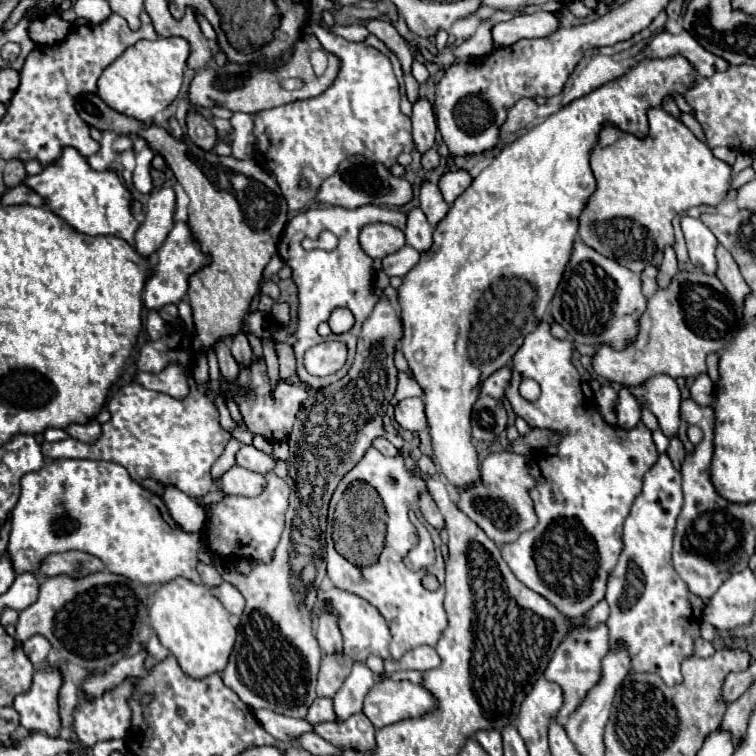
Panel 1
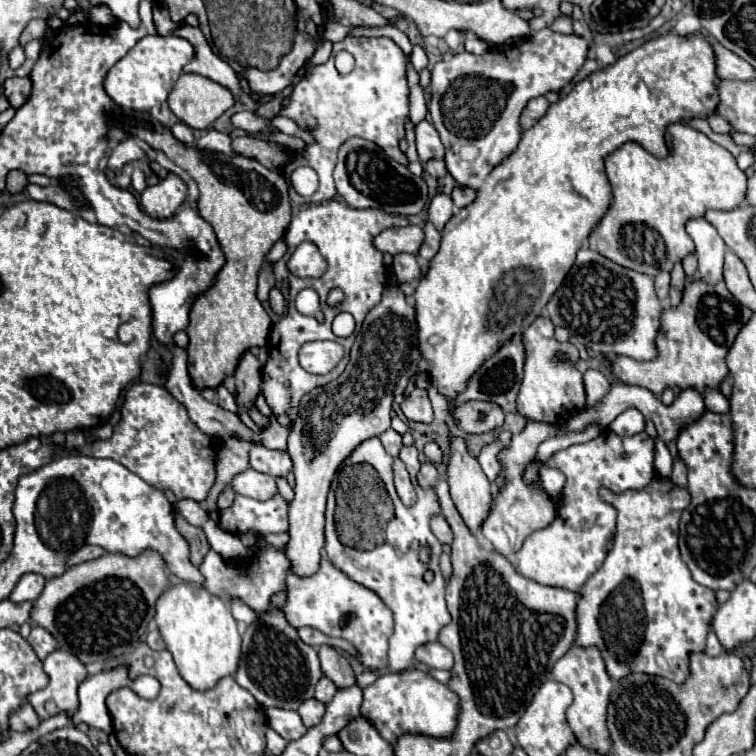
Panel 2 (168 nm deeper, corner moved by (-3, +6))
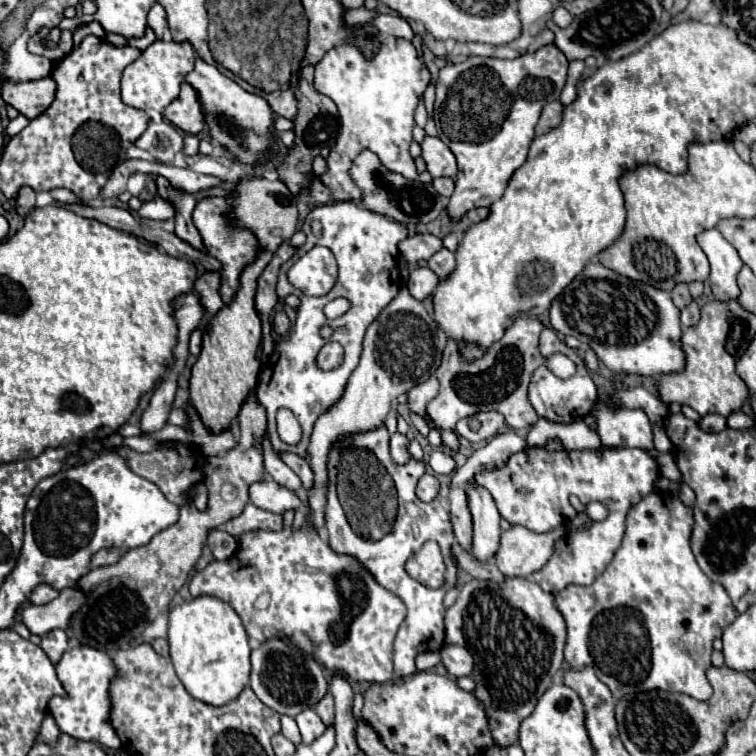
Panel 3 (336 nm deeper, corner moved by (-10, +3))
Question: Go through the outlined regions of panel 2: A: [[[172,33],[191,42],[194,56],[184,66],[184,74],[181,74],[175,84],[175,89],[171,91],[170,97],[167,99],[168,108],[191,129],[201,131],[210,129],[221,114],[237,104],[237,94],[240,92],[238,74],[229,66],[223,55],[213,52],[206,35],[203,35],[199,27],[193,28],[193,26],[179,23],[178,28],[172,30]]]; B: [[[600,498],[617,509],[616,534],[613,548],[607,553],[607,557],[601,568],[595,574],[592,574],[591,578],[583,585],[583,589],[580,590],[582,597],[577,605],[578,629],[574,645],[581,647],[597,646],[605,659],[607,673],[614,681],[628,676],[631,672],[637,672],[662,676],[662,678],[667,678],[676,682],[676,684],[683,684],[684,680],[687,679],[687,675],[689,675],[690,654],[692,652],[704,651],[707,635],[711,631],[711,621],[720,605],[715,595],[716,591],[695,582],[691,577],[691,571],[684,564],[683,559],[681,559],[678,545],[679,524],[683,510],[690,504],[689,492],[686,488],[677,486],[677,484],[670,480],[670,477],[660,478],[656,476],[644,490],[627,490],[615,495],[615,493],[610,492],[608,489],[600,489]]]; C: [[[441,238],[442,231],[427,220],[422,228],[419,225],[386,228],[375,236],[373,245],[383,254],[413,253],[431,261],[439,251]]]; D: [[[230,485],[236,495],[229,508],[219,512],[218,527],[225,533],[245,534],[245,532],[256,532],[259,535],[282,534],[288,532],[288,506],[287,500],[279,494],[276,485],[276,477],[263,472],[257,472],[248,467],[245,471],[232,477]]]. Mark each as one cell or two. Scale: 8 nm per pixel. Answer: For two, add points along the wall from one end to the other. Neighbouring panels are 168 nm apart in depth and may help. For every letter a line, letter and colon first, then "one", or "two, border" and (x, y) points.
A: two, border (184, 73), (193, 72), (209, 77), (225, 85), (236, 96)
B: one
C: two, border (422, 228), (423, 238), (417, 250), (418, 254)
D: two, border (277, 491), (267, 499), (262, 500), (240, 493), (236, 494)

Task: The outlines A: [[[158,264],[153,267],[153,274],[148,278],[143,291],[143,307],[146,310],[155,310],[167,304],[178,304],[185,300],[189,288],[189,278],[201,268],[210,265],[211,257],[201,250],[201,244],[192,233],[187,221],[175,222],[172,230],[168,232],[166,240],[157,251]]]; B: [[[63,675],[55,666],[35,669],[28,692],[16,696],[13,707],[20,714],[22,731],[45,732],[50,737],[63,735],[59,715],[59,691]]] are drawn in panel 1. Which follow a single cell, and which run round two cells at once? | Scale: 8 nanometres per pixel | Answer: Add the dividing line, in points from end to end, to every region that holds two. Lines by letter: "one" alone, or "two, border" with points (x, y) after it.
A: one
B: one

